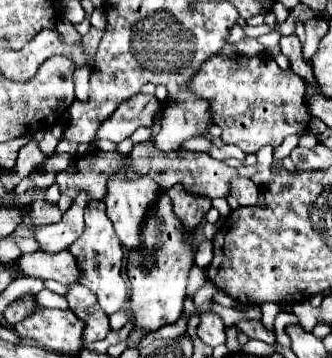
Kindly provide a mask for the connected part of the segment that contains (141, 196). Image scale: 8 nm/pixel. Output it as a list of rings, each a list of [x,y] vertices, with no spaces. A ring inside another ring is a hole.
[[[148,175],[132,181],[108,183],[108,191],[104,197],[106,213],[126,247],[138,247],[140,223],[156,205],[156,199],[158,185]]]

